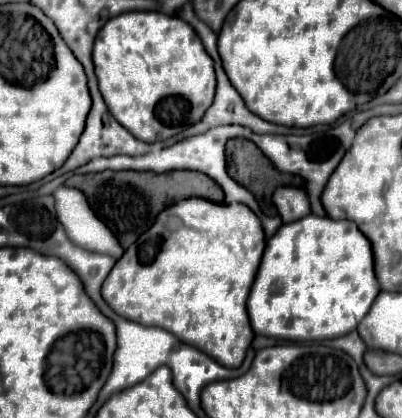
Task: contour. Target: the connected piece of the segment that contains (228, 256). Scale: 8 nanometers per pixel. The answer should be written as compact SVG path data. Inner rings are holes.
M185 199L161 211L155 223L123 253L103 283L103 299L125 319L171 331L187 345L199 347L223 367L239 367L253 341L253 329L245 309L249 289L265 251L259 219L239 203L215 205L205 199Z

